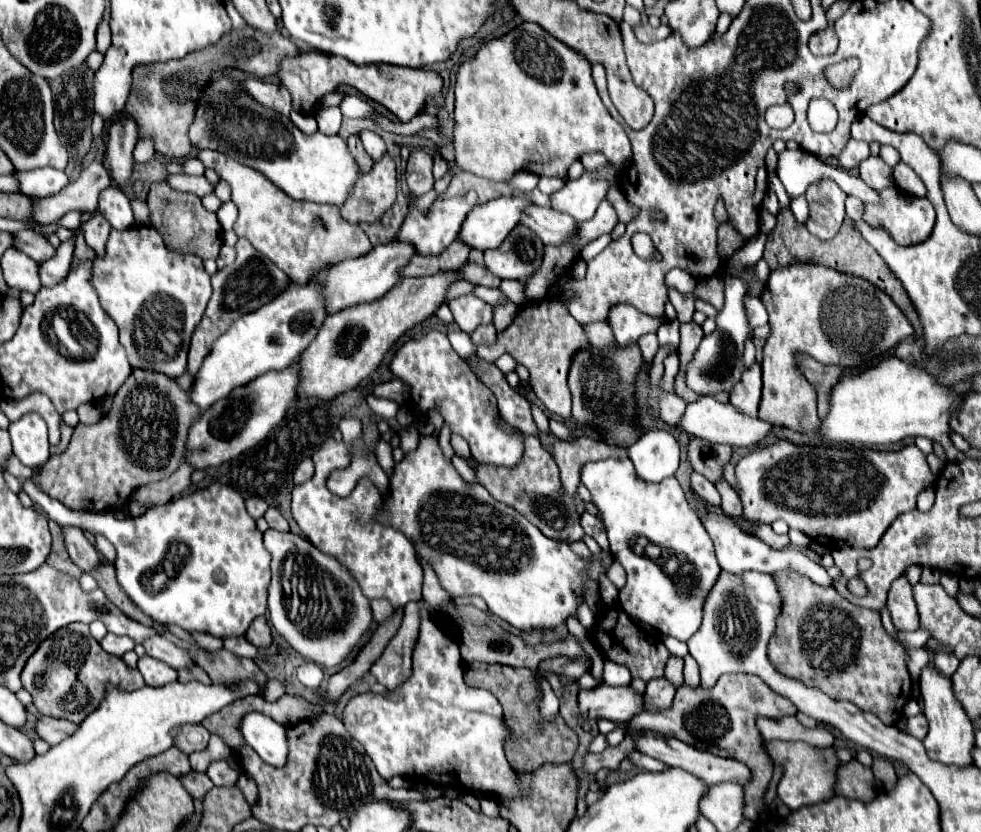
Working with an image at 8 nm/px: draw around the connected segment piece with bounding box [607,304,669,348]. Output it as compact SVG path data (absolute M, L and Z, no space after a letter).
M617 304L609 312L609 326L615 334L615 340L621 348L627 348L629 344L637 342L641 336L649 332L657 332L661 324L665 324L669 318L667 316L645 316L643 312L637 312L637 308L629 304Z

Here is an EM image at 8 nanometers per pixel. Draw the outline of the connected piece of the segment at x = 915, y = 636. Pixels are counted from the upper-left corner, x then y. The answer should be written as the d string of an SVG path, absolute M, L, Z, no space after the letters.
M915 630L915 632L897 632L899 638L909 644L911 648L919 648L919 646L925 646L925 642L931 638L931 632L927 630Z

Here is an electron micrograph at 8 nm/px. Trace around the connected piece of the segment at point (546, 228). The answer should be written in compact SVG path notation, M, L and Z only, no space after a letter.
M529 206L521 218L521 224L531 228L543 244L569 244L573 240L573 232L577 232L577 222L561 212L553 212L553 208Z

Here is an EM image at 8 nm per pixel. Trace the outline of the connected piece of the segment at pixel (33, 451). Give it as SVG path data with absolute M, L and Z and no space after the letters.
M25 414L17 422L11 422L9 436L13 444L13 454L21 464L37 468L49 458L47 424L37 414Z

